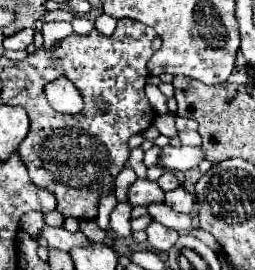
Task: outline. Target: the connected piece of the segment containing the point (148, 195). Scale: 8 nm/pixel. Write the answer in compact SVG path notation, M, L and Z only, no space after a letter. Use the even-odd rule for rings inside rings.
M137 179L131 187L129 187L129 203L131 205L151 205L151 203L161 203L165 197L163 189L149 179Z

